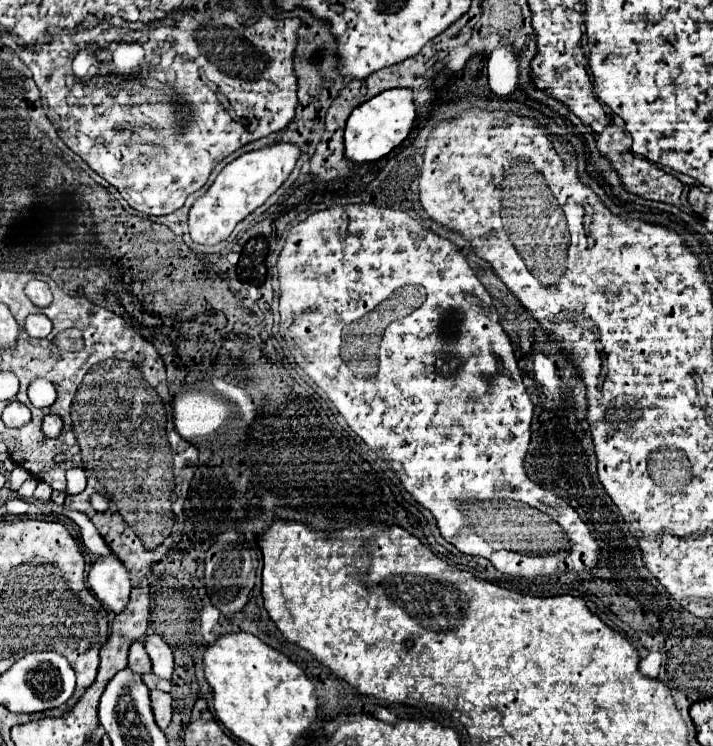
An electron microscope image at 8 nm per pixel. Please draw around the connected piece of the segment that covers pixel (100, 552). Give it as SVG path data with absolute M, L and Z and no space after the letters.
M56 508L56 512L68 516L70 520L74 520L80 528L80 534L82 534L82 544L86 546L86 550L90 550L94 556L110 556L114 554L110 550L110 546L104 542L104 538L98 534L98 530L94 528L94 524L82 514L82 512L76 512L76 510L68 510L68 508Z

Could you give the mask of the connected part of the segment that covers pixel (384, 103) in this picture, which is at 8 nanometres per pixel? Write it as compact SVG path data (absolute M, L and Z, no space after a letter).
M406 88L386 90L358 108L352 110L346 130L344 130L344 156L348 162L360 164L360 162L374 162L386 156L392 148L396 148L410 132L416 118L416 108L412 100L412 92Z

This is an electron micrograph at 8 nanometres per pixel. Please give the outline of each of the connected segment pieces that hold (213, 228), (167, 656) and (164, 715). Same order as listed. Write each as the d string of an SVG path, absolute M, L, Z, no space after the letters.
M276 142L272 146L246 152L226 164L216 176L214 184L208 188L208 192L200 196L190 208L188 226L192 240L208 246L226 240L240 220L244 220L250 212L262 206L284 184L284 180L294 170L300 154L302 150L296 144Z
M150 636L146 642L146 652L152 660L152 672L160 678L166 678L170 680L172 674L174 674L174 656L172 656L172 650L170 646L160 638L160 636Z
M152 690L150 692L150 698L152 698L152 710L154 710L154 716L156 716L156 724L166 730L170 720L172 720L172 696L170 694L164 694L160 690Z

